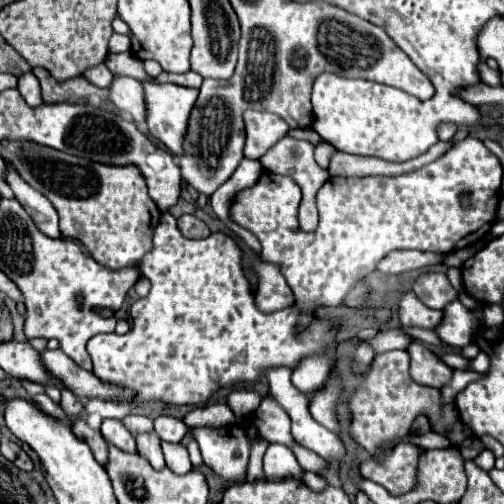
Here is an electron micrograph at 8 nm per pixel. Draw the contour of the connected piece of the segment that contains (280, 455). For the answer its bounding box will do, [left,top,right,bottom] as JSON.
[263,445,303,481]

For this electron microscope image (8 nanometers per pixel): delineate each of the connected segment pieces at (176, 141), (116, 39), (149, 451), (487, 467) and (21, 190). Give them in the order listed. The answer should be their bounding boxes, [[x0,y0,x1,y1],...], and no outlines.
[[143,83,199,157],[109,35,129,53],[135,433,165,469],[473,448,495,471],[7,169,61,237]]

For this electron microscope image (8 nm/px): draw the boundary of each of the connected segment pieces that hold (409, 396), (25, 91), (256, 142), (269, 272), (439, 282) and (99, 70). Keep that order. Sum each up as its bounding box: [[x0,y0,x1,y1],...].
[[351,351,431,459],[17,73,43,107],[245,111,287,159],[255,263,295,313],[413,273,459,309],[83,63,113,87]]

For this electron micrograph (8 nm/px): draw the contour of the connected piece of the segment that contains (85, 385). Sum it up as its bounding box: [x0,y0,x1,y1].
[41,349,125,399]

